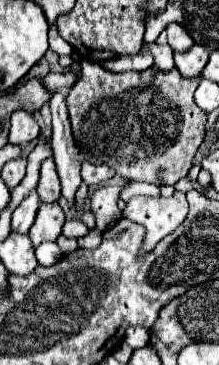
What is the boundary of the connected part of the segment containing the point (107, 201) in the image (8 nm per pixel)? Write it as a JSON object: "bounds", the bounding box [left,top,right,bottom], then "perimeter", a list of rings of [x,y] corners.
{"bounds":[89,186,123,230],"perimeter":[[[101,186],[93,192],[89,198],[89,210],[95,216],[95,228],[97,230],[107,230],[113,222],[121,218],[121,212],[117,208],[117,196],[123,190],[123,186]]]}

